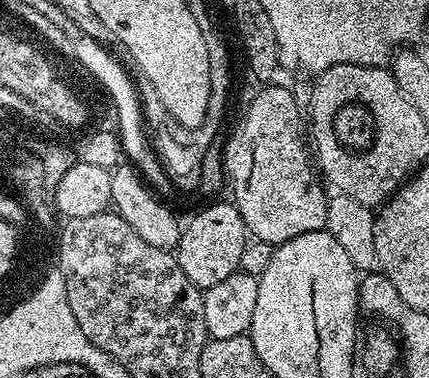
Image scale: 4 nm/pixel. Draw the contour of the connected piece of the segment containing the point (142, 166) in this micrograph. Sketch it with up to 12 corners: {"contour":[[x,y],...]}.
{"contour":[[95,44],[70,46],[114,102],[124,158],[163,199],[178,196],[149,140],[130,72]]}

